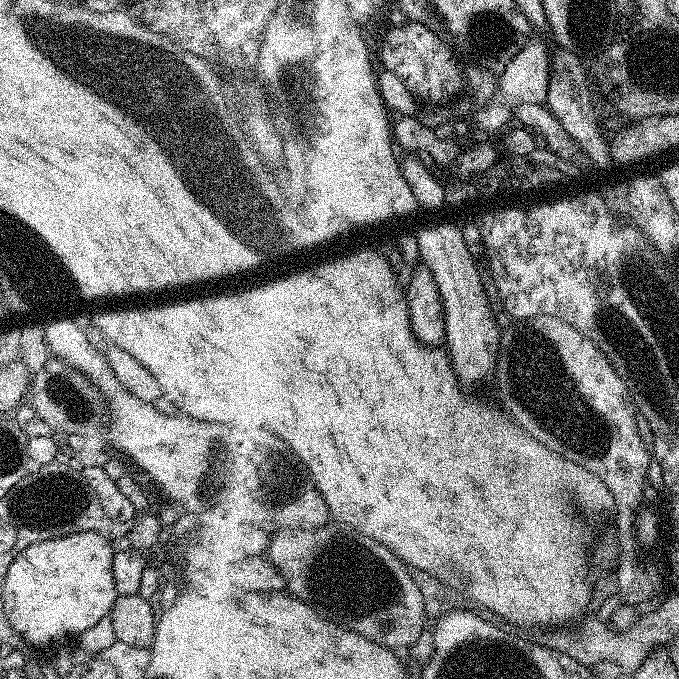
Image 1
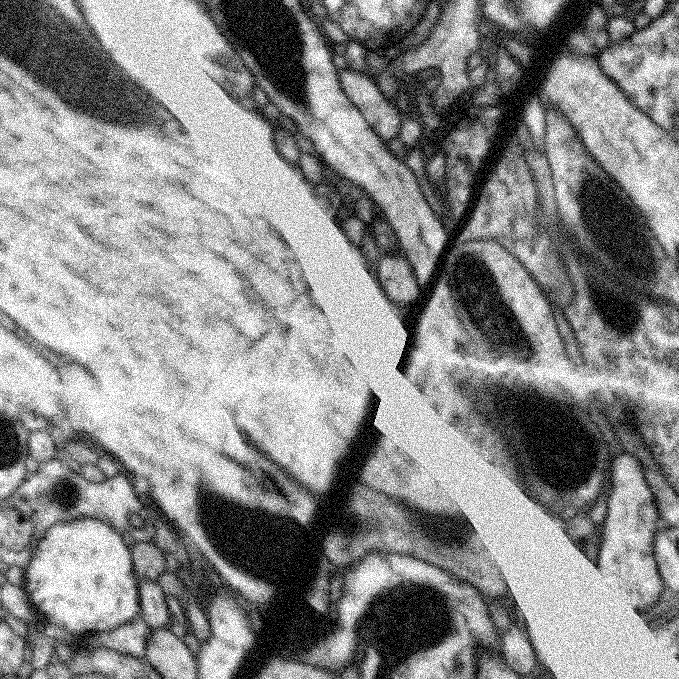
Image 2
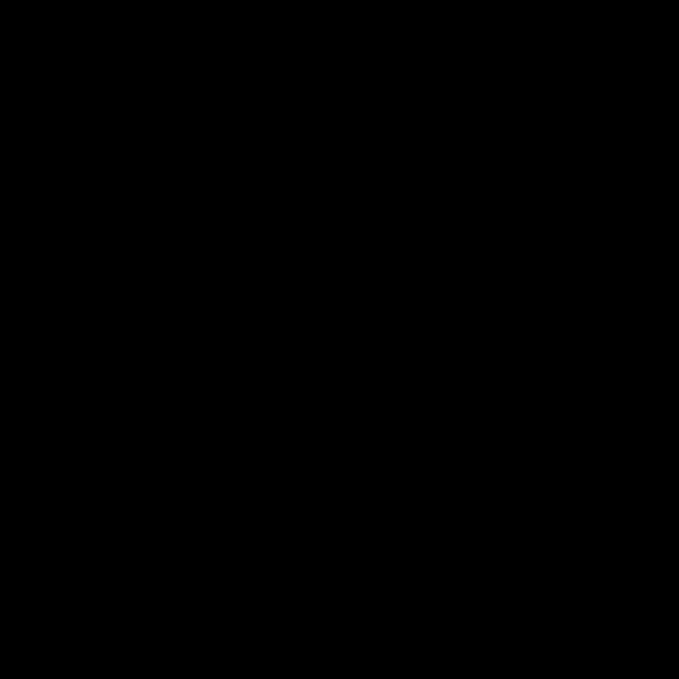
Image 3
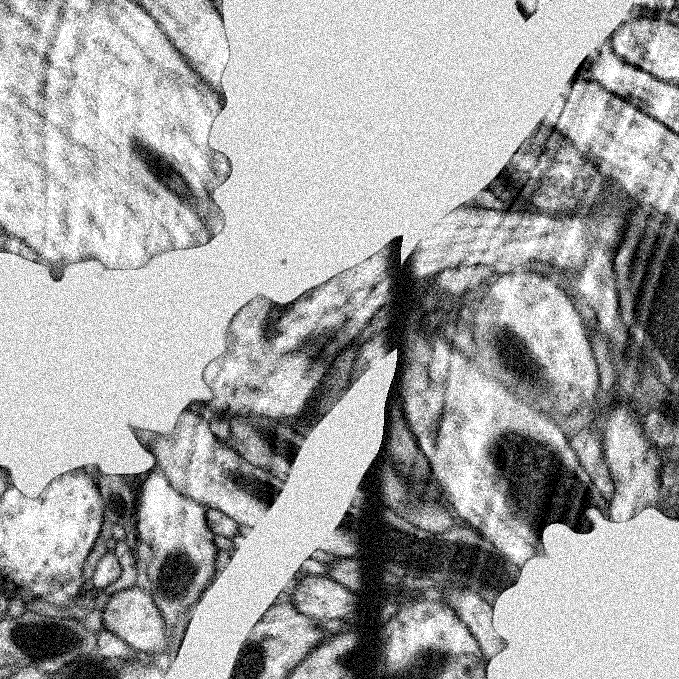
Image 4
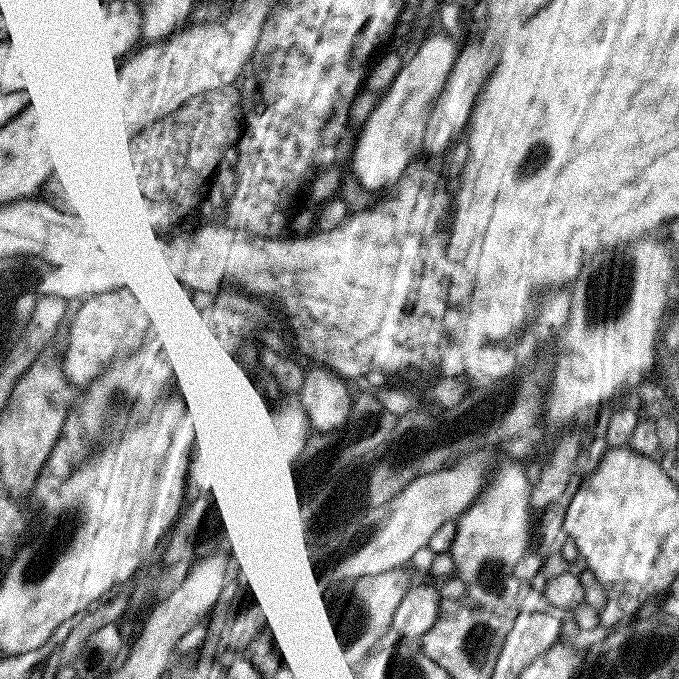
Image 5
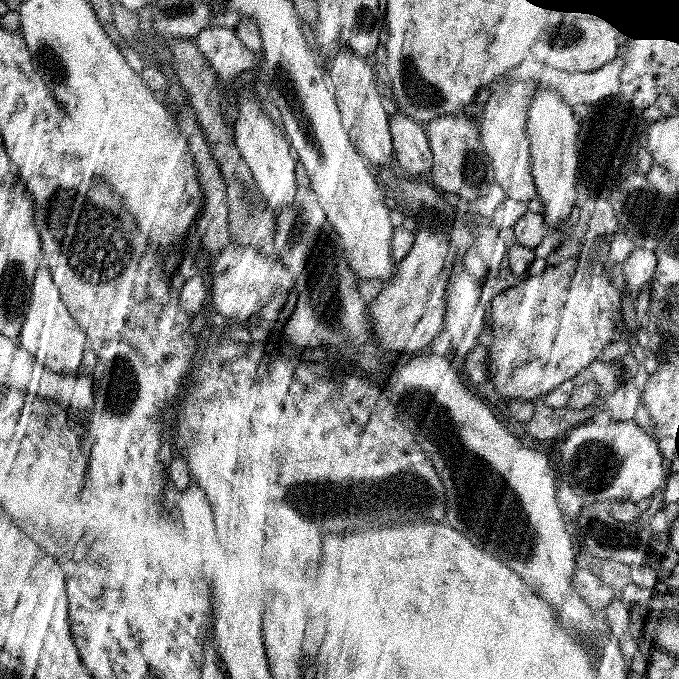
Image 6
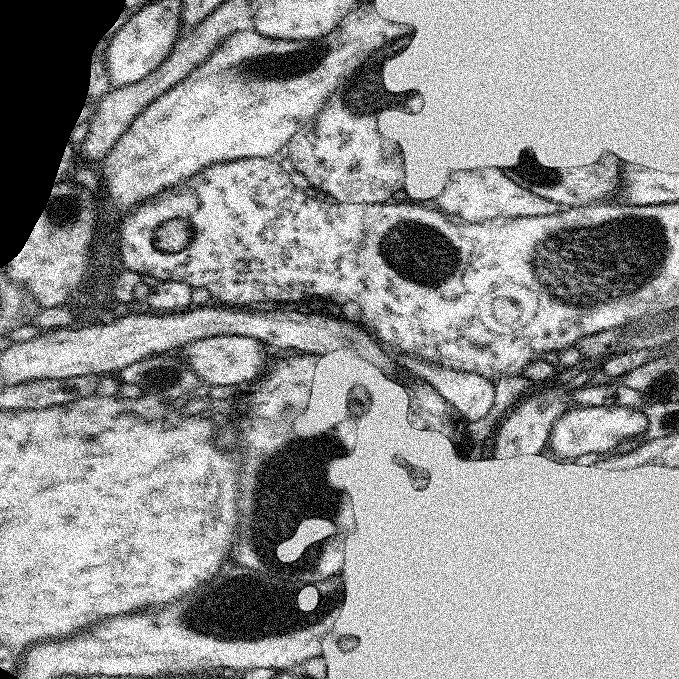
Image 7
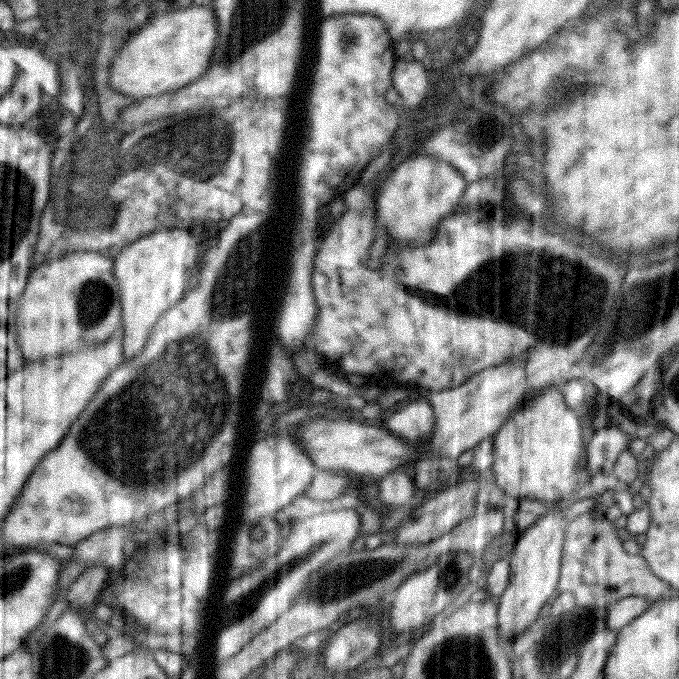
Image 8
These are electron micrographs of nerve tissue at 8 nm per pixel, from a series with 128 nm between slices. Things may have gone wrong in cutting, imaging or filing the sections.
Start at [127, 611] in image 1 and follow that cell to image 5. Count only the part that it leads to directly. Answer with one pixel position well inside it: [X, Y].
[529, 634]

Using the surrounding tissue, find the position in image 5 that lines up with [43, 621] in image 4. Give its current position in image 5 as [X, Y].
[631, 638]

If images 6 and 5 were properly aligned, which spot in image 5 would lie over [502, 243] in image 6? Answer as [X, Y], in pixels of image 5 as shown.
[533, 568]

